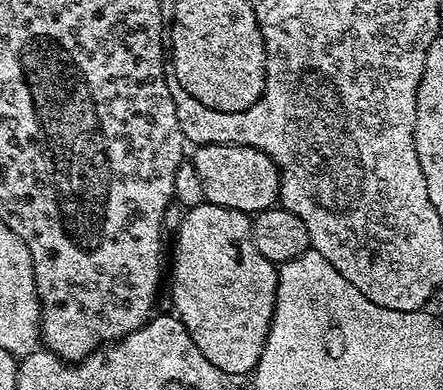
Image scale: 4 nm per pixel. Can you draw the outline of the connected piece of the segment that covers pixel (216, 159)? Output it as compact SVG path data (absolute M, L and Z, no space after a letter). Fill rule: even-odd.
M206 143L191 152L190 161L198 169L198 178L202 180L202 193L205 203L222 205L226 209L238 209L245 213L265 211L267 207L277 206L280 197L280 171L272 158L253 147L239 147L233 143Z

